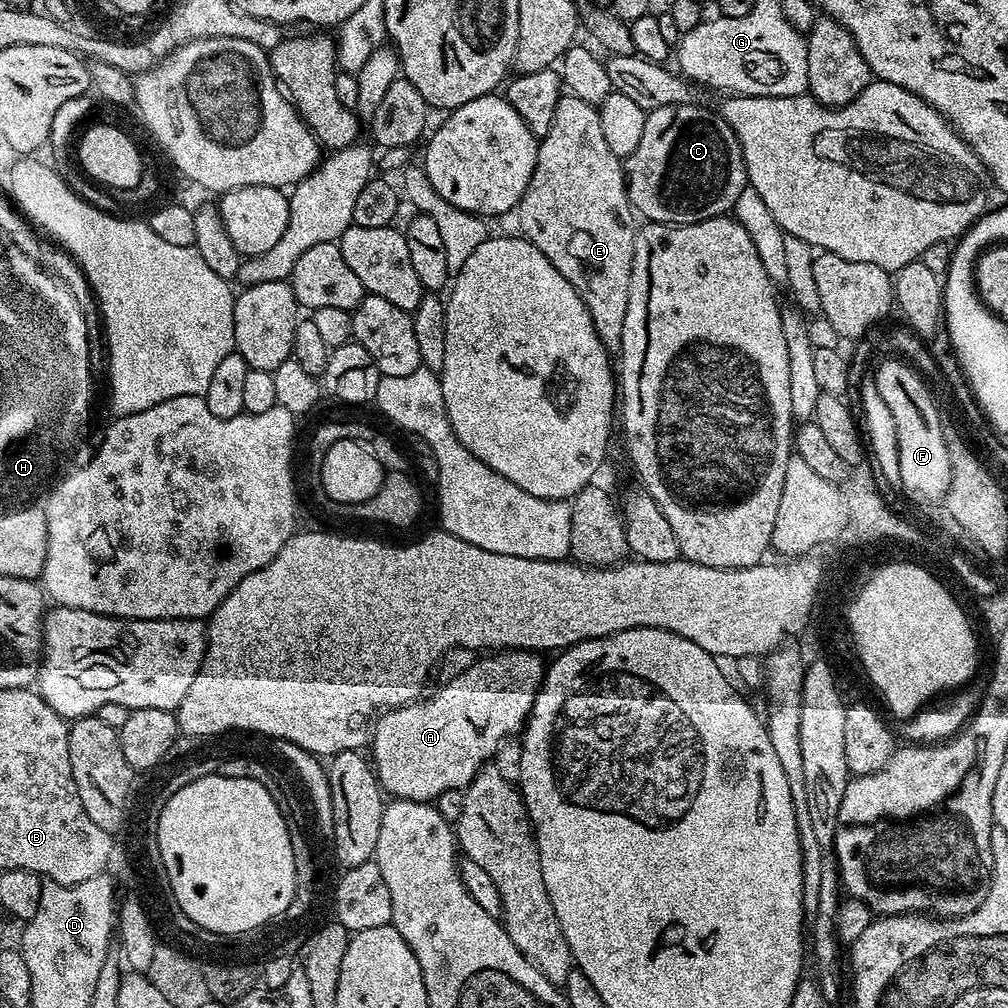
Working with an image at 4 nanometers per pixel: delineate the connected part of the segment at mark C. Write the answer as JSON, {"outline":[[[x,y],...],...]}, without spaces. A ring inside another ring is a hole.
{"outline":[[[699,103],[695,104],[677,104],[676,106],[662,106],[655,108],[653,112],[647,113],[642,126],[642,138],[638,141],[638,150],[634,150],[634,154],[626,157],[626,179],[628,182],[628,200],[632,204],[633,209],[645,221],[655,222],[658,224],[697,224],[703,220],[709,220],[715,216],[722,216],[733,211],[738,202],[739,194],[741,194],[745,185],[748,184],[748,168],[744,165],[744,155],[740,149],[738,138],[734,134],[734,130],[727,122],[720,117],[719,111],[708,108],[700,108]]]}

